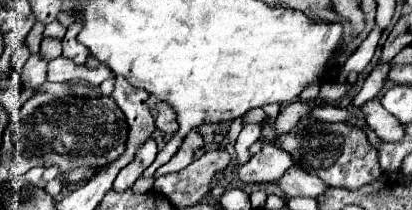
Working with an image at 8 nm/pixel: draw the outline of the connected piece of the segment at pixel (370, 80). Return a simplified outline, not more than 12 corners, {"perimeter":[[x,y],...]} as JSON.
{"perimeter":[[389,64],[376,66],[365,79],[353,106],[375,98],[387,79]]}

